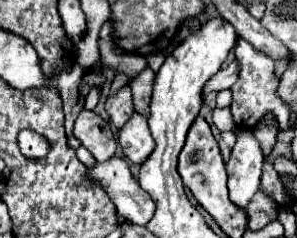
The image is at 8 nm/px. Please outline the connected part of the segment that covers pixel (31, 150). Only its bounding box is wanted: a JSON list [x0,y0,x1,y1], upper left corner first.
[18,129,49,159]

